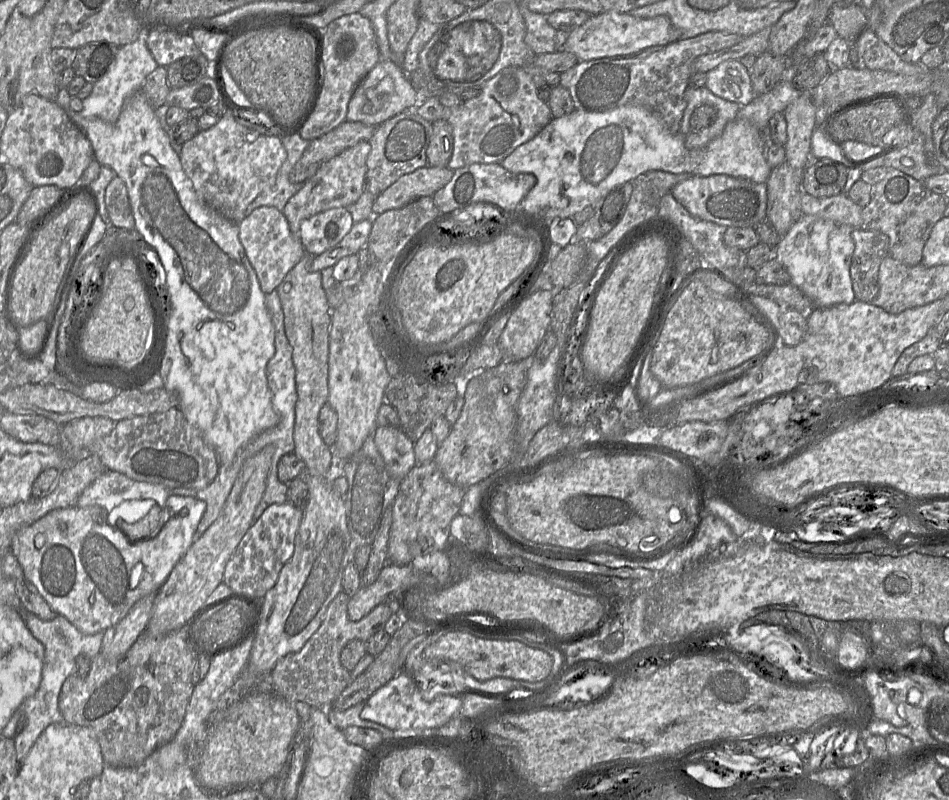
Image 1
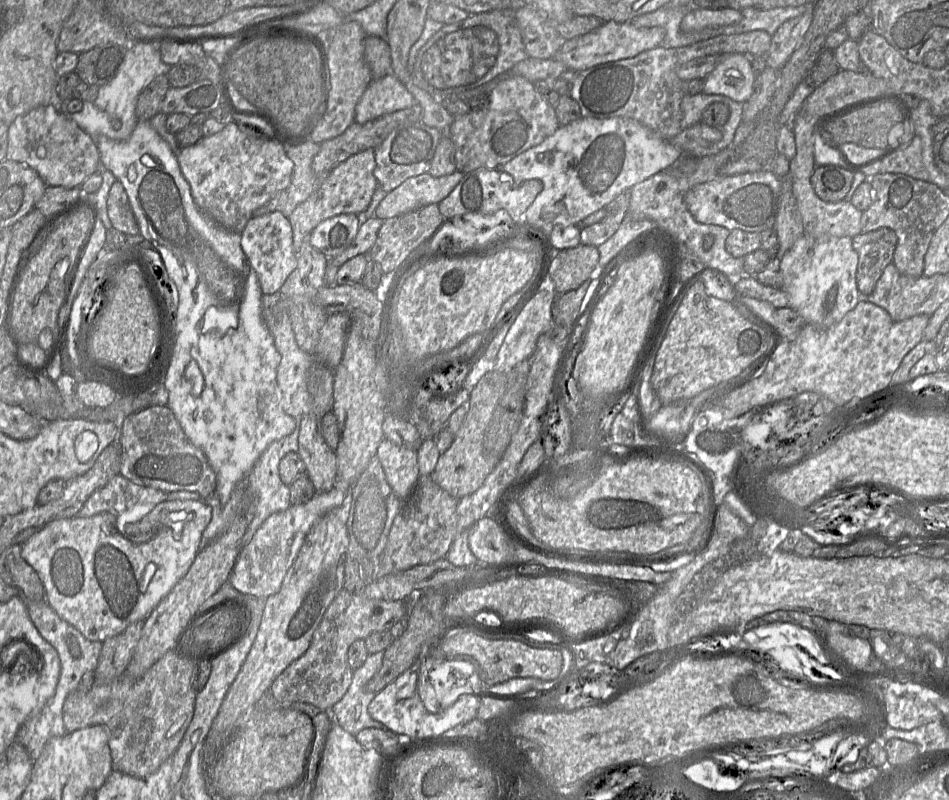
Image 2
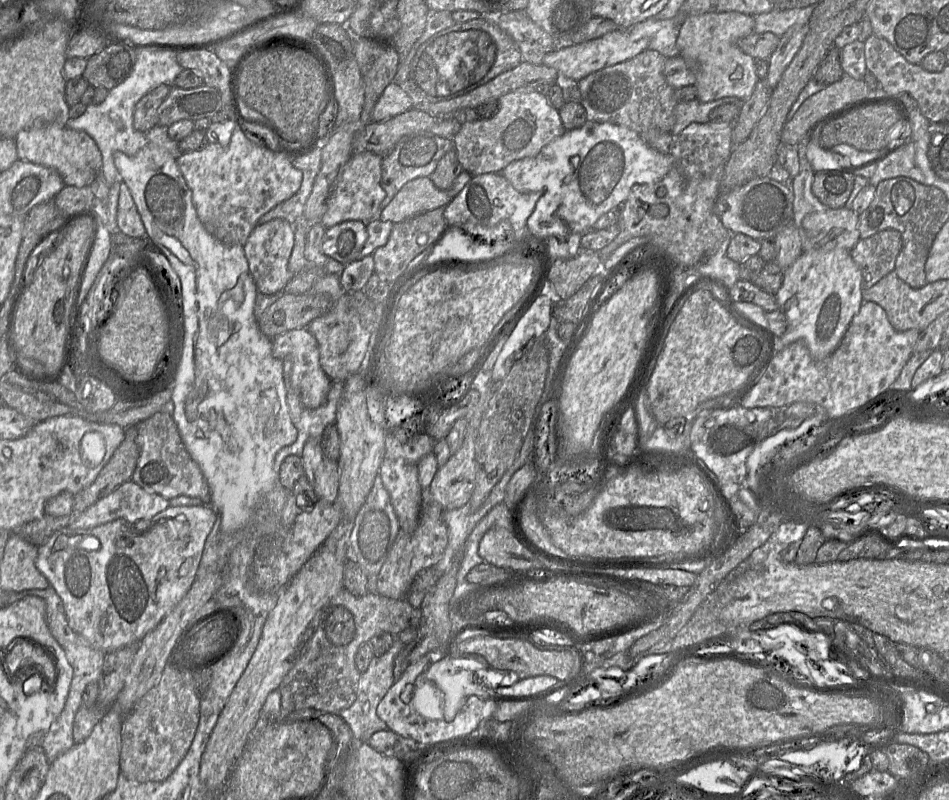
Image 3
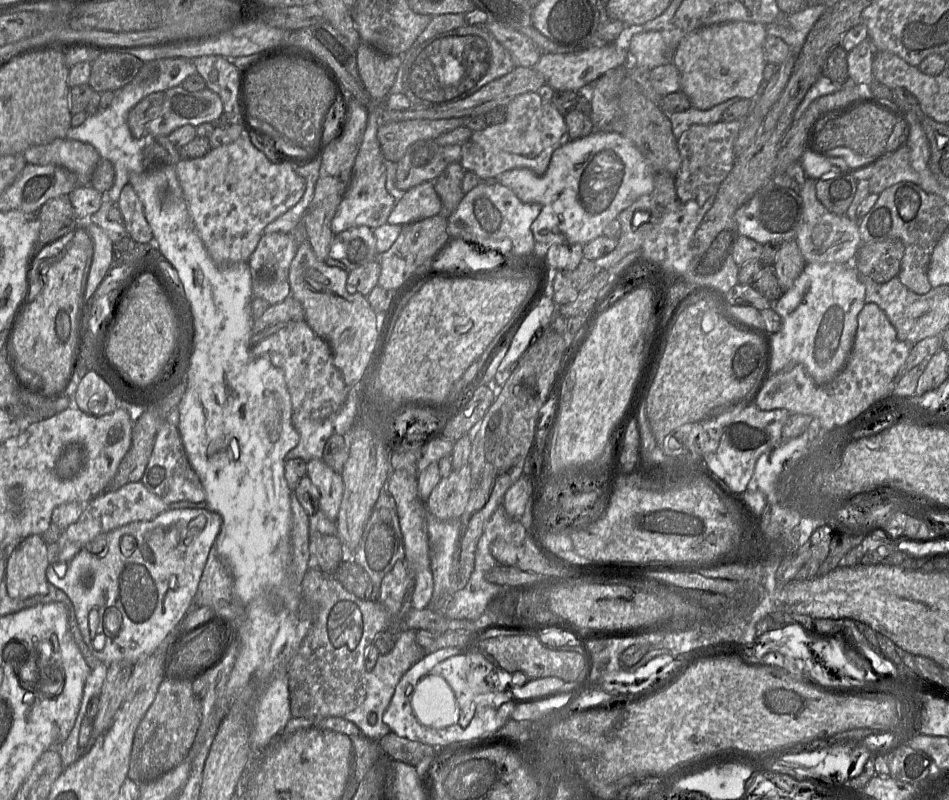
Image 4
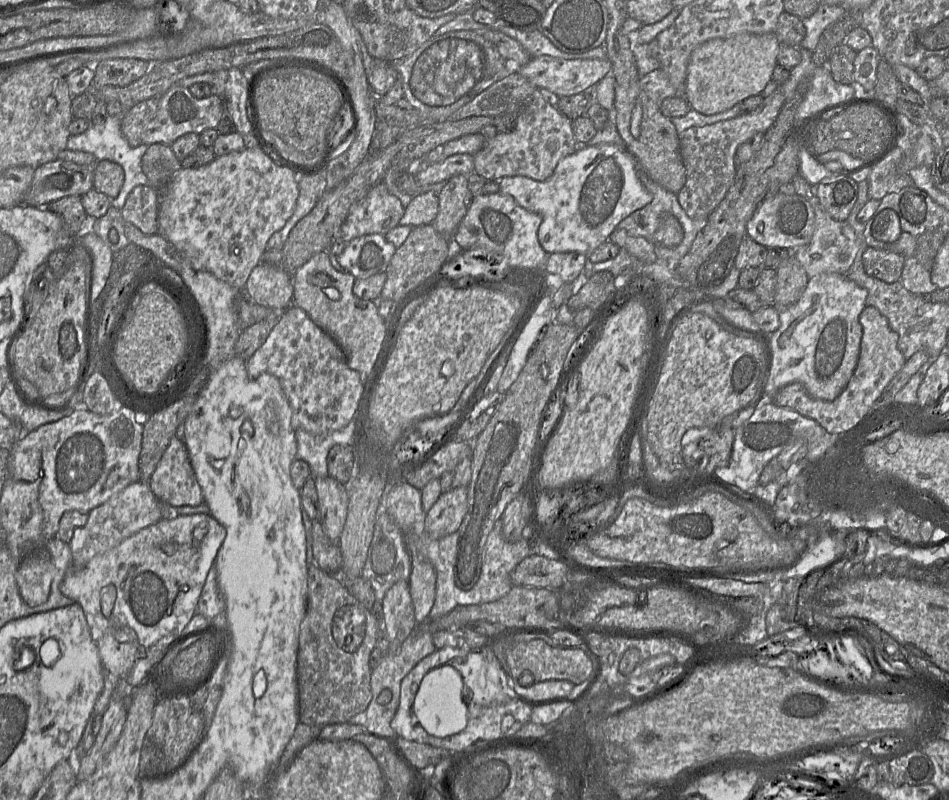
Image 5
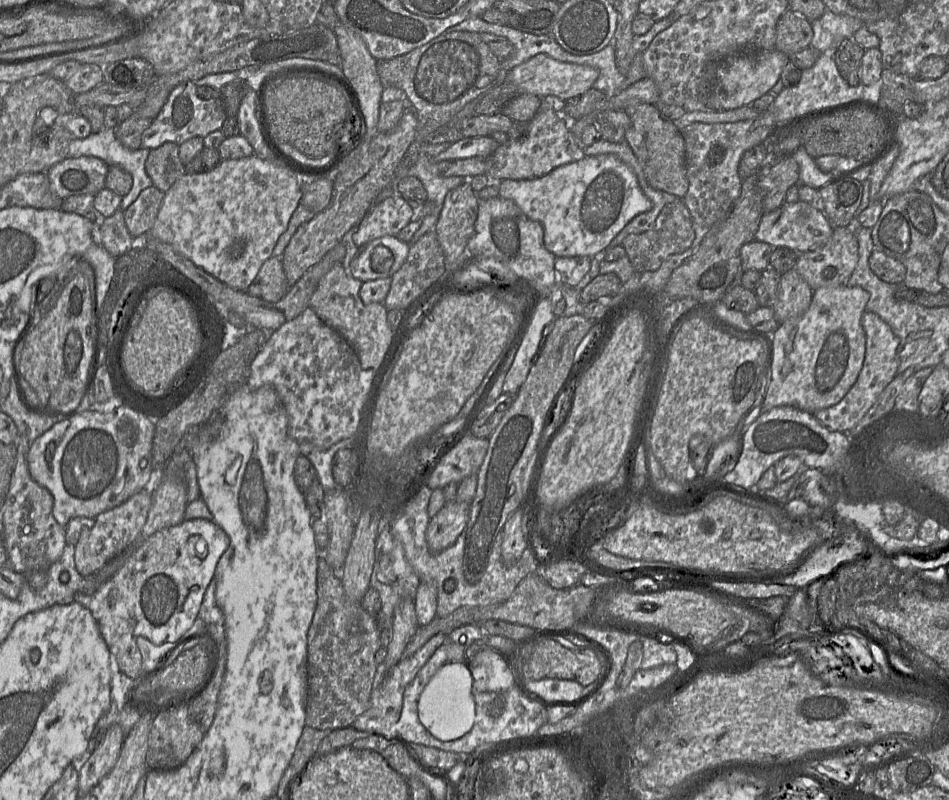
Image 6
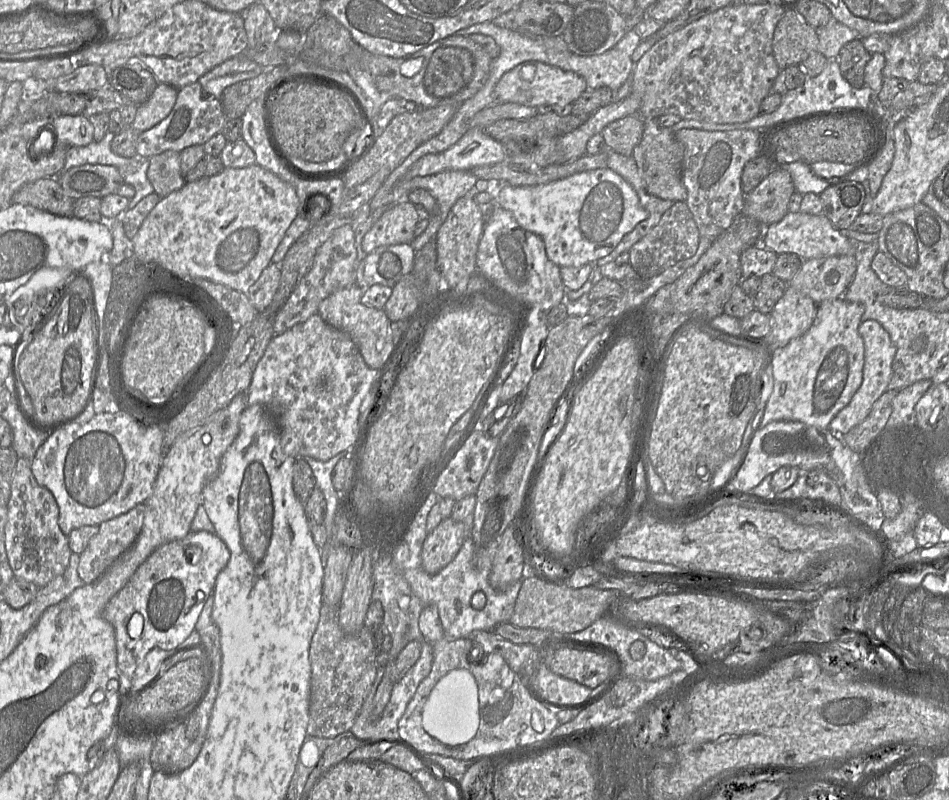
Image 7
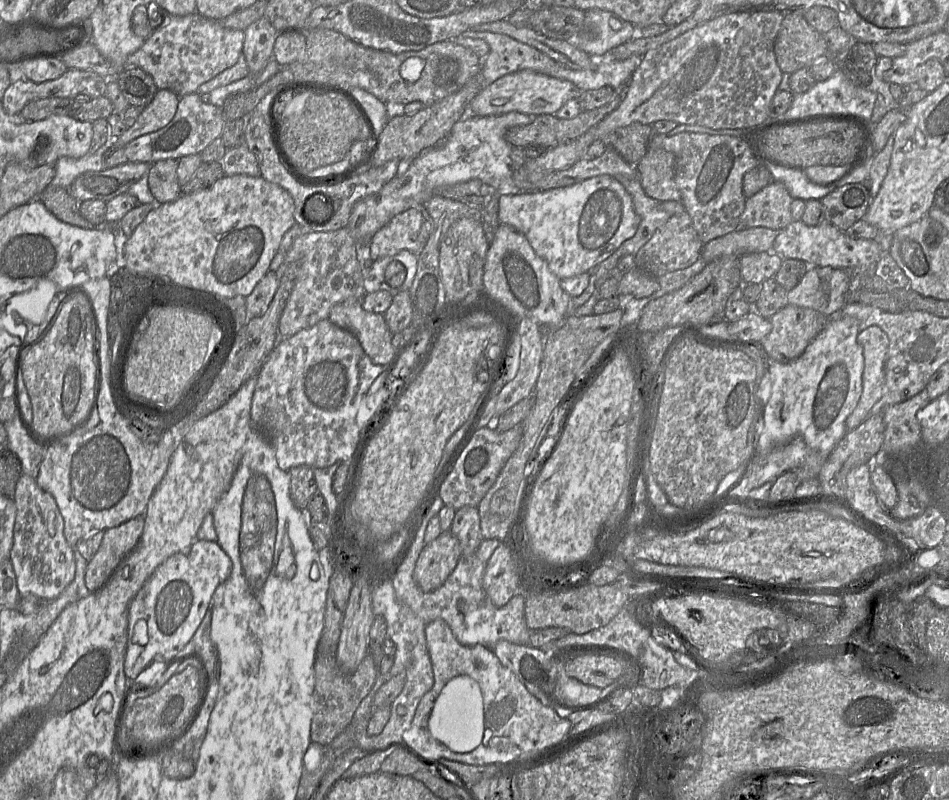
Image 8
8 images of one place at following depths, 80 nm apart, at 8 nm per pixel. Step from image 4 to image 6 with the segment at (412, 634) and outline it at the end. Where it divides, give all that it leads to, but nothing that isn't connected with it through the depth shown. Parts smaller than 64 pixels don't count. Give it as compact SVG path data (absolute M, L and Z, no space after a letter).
M437 634L431 637L416 653L408 658L402 658L389 671L387 671L384 663L377 665L377 671L372 682L369 707L362 715L354 720L352 727L359 731L383 736L387 739L399 739L396 723L401 714L404 691L413 681L418 671L446 641L446 636L447 634Z

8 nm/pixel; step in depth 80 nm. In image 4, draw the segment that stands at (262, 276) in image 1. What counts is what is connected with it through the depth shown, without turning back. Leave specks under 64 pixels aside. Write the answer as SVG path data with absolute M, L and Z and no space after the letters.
M292 233L263 234L247 263L254 275L288 280L298 245Z

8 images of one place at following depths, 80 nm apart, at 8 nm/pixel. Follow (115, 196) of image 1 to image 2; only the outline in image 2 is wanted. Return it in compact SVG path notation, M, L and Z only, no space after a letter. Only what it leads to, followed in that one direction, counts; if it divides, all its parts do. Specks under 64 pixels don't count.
M115 181L107 199L108 217L115 229L125 234L140 233L127 193L120 181Z

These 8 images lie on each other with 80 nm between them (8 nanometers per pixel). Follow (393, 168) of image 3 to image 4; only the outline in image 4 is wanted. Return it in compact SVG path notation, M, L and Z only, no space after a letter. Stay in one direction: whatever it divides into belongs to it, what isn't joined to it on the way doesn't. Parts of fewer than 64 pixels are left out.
M434 139L416 141L397 162L396 187L407 191L425 181L434 181L450 163L459 162L460 159L461 145L439 145Z

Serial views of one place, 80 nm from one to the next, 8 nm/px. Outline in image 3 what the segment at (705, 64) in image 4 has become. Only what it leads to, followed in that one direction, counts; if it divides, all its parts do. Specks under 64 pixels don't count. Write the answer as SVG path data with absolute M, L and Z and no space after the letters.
M739 12L706 13L702 15L689 16L681 24L677 47L679 56L682 57L696 73L695 87L697 97L701 102L711 102L723 97L737 97L746 101L754 92L755 86L759 81L756 73L756 60L741 51L736 42L738 39L754 33L755 20Z

